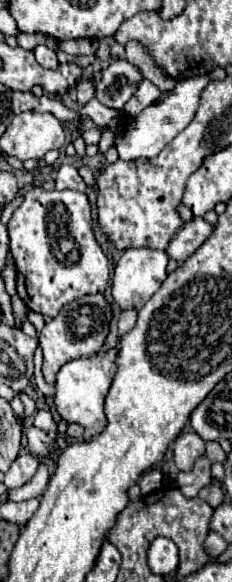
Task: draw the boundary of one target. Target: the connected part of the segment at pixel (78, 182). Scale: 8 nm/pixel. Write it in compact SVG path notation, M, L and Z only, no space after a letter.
M61 165L57 169L57 177L55 177L55 189L63 191L63 189L75 189L75 191L85 191L87 185L83 183L81 175L77 173L77 169L73 165Z

